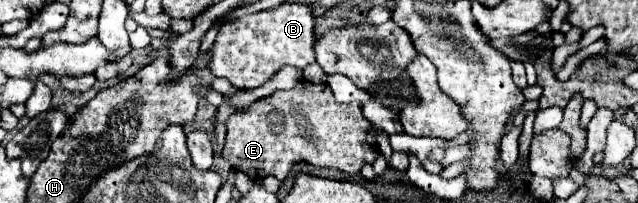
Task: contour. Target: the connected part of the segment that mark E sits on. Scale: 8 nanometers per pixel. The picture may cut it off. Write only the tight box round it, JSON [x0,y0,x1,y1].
[222,80,376,180]

